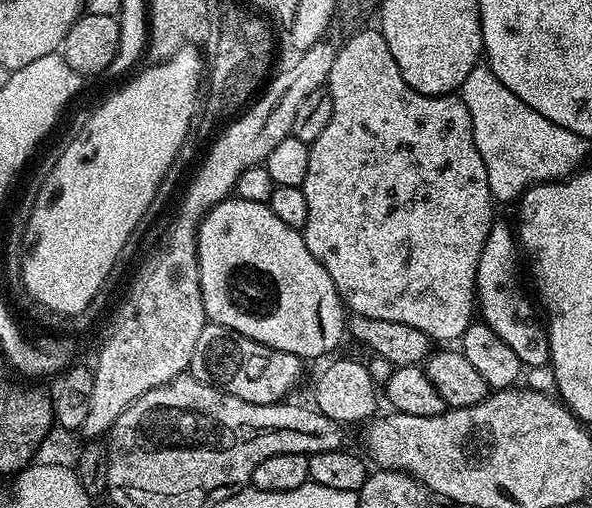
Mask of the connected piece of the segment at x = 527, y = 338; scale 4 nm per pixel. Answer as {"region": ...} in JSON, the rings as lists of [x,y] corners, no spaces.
{"region":[[[502,221],[495,222],[490,228],[488,237],[484,241],[484,249],[480,253],[480,261],[476,269],[476,281],[474,289],[476,292],[476,307],[480,312],[481,322],[488,324],[498,336],[520,357],[523,368],[545,367],[550,362],[550,342],[545,326],[541,322],[534,323],[534,307],[518,280],[518,255],[520,259],[520,244],[515,232],[510,231],[502,224]]]}

